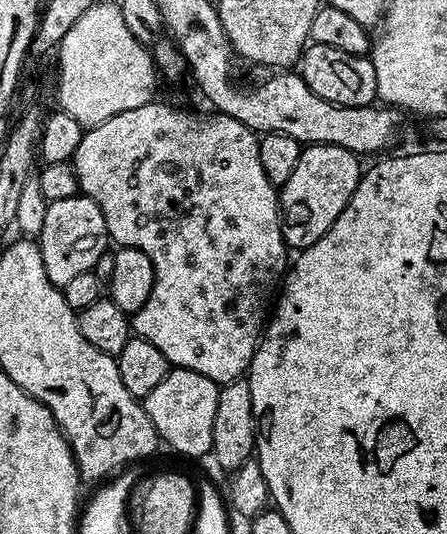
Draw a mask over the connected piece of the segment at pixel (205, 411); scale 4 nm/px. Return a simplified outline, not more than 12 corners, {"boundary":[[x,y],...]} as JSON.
{"boundary":[[184,367],[141,402],[164,444],[207,455],[220,384]]}

